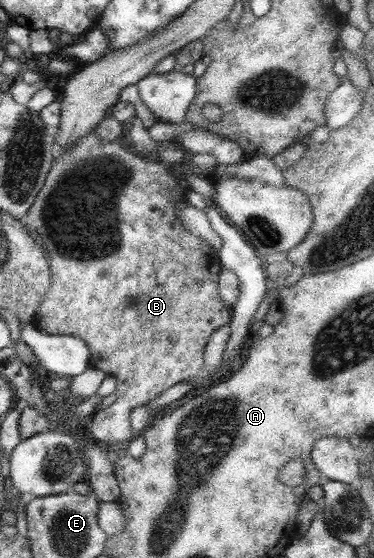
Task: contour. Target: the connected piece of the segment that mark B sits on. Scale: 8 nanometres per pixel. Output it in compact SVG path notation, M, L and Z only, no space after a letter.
M91 128L91 131L78 138L75 145L70 145L63 151L58 151L30 208L24 216L18 219L26 228L36 230L36 236L40 238L46 254L48 254L50 283L48 284L48 291L42 296L40 307L34 312L33 326L42 333L80 338L89 351L87 368L95 368L100 372L104 372L105 376L111 376L114 380L113 393L116 399L108 407L96 410L90 422L91 430L88 430L88 435L104 448L124 447L135 436L131 432L129 422L130 412L133 408L148 405L149 401L157 398L166 388L170 388L173 384L178 384L183 380L191 379L199 373L204 362L203 351L208 337L220 326L228 325L232 316L231 309L224 306L217 294L217 279L221 270L217 252L211 250L204 241L201 241L187 228L184 228L171 203L173 202L173 194L175 194L175 198L185 198L186 189L186 186L177 184L174 176L170 176L164 170L164 166L160 166L156 162L146 162L146 160L138 158L137 154L130 154L130 152L122 150L122 147L113 140L100 140L96 136L95 128Z

